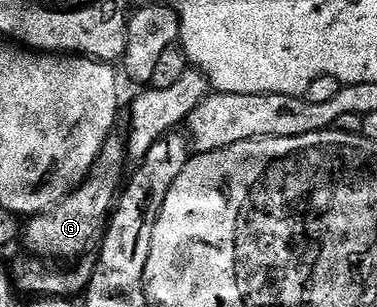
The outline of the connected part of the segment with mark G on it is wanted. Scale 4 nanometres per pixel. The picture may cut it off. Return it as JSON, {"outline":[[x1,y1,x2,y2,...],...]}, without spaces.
{"outline":[[112,134,104,142,92,170,84,178,84,182,79,188,73,188,70,194,60,202,56,202,48,210,39,212,37,216,31,216,25,221,24,227,20,232,21,243,26,243,26,248,31,257,41,258,47,262,62,262,58,260,77,261,85,257,90,247,97,245,101,241,110,217,116,207,116,201,124,187,124,181,128,176,128,157,126,155,126,145,123,137]]}

